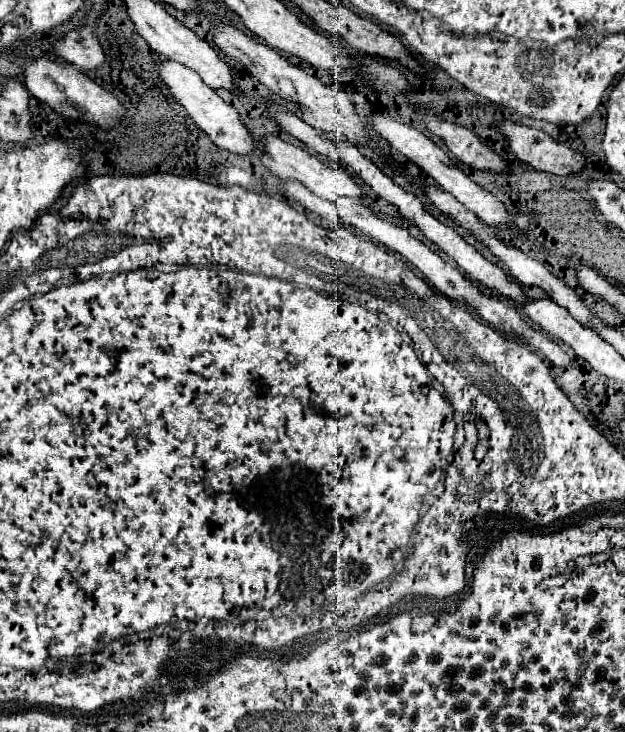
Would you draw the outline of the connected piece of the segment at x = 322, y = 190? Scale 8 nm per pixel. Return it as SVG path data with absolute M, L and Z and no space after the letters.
M267 136L263 142L267 146L263 146L265 154L261 156L261 160L267 166L267 170L271 174L275 174L277 178L295 180L295 182L307 186L319 198L325 198L325 200L331 200L331 202L337 200L339 196L349 196L349 198L357 198L357 200L361 200L365 196L361 192L361 188L359 188L357 178L351 172L347 172L345 168L341 168L341 166L339 168L331 168L325 162L321 162L317 156L309 154L307 150L303 150L299 146L293 146L293 144L287 144L281 138L277 138L277 136Z

